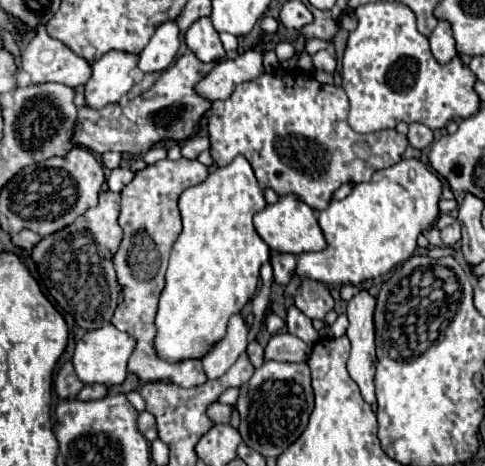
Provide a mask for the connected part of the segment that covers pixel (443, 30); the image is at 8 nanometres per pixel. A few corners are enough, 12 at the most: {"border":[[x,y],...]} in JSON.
{"border":[[441,19],[429,35],[439,63],[457,55],[451,23]]}

